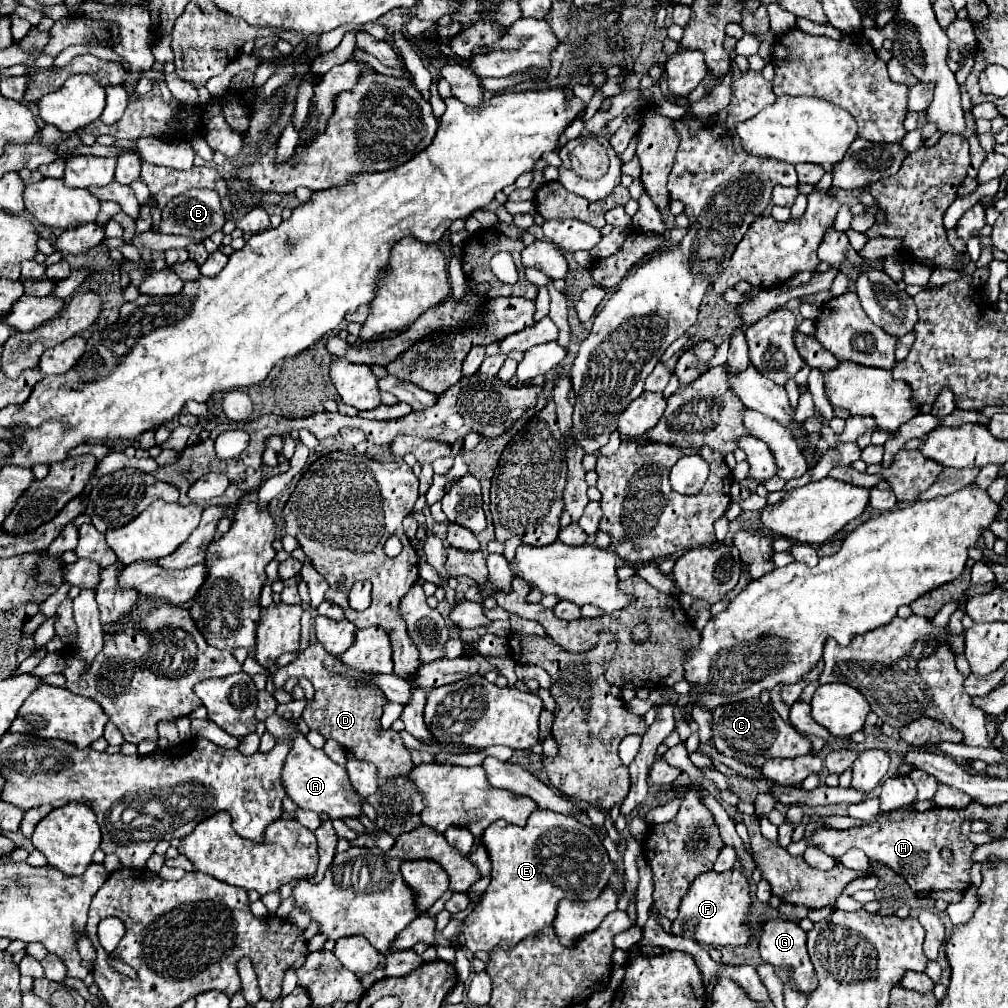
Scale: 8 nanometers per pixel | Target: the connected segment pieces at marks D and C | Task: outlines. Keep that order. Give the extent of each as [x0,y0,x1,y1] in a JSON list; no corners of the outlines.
[[275,643,413,783],[711,699,811,767]]

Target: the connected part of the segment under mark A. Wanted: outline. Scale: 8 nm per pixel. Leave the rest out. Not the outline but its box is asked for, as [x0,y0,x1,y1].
[265,713,361,819]

